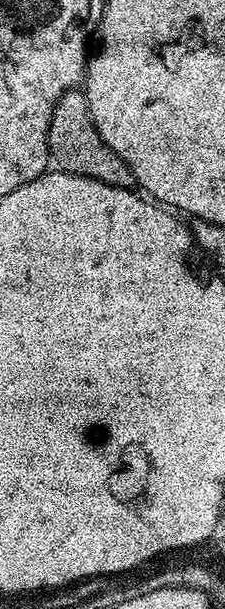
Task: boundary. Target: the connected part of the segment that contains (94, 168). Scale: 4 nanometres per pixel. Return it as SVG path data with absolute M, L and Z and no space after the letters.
M69 90L57 101L49 122L48 144L53 165L64 174L94 179L112 187L129 189L135 185L134 177L124 160L108 147L95 128L85 91Z

